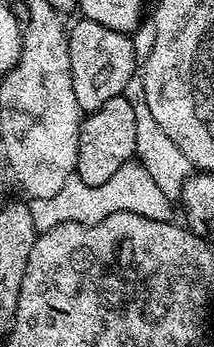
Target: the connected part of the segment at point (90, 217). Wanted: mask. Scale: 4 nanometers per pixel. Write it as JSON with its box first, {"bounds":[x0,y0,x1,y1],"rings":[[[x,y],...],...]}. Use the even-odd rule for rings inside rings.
{"bounds":[32,159,176,231],"rings":[[[134,159],[124,163],[124,167],[120,167],[120,171],[112,175],[112,179],[108,179],[108,183],[89,185],[76,175],[70,177],[68,183],[64,183],[64,187],[56,191],[56,195],[33,198],[32,208],[34,225],[40,231],[51,229],[65,221],[94,225],[98,221],[108,219],[108,215],[117,213],[135,213],[156,221],[171,220],[175,216],[174,209],[176,213],[175,202],[156,187],[152,176],[148,175],[148,171]]]}

